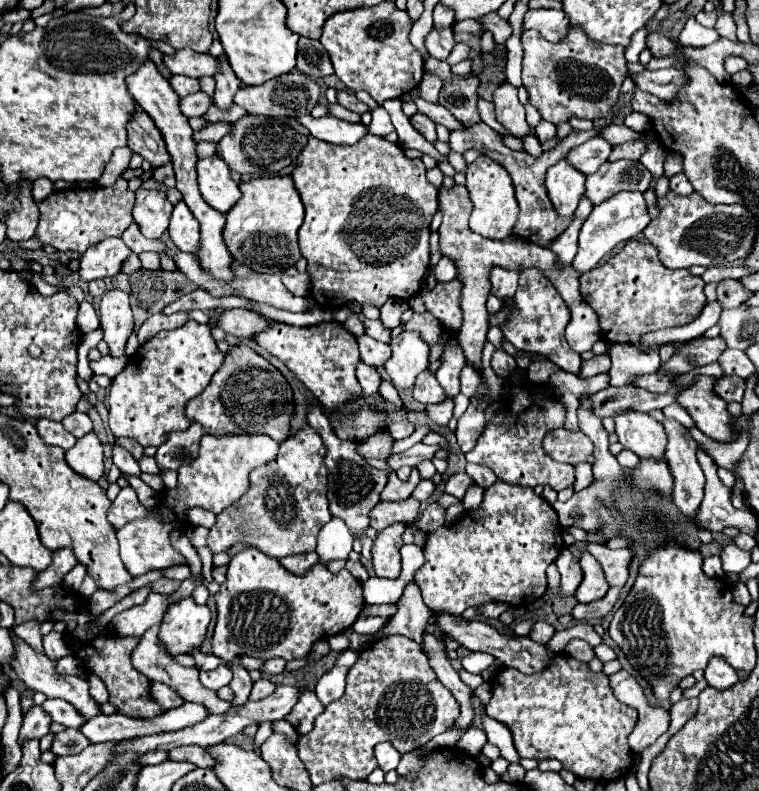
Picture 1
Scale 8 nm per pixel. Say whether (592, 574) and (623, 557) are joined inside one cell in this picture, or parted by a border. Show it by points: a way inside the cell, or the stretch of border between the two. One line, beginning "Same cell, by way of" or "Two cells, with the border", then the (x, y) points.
Two cells, with the border (587, 551), (594, 556), (594, 559), (597, 560), (600, 567), (605, 571), (605, 576), (610, 586)

